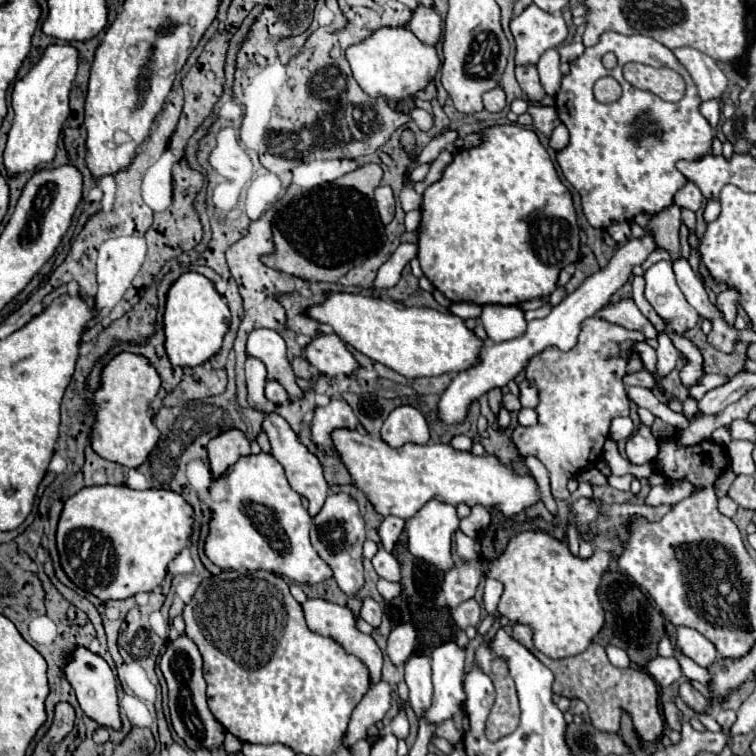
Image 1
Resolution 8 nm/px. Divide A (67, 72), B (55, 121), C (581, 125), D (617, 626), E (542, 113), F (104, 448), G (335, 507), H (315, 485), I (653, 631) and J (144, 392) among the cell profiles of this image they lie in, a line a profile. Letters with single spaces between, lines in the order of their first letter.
A B
C
D I
E
F J
G
H

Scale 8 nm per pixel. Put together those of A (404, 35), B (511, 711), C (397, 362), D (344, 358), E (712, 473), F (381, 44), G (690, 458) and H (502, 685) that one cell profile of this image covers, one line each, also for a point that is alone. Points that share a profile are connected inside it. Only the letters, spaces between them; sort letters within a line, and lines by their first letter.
A F
B H
C
D
E G

